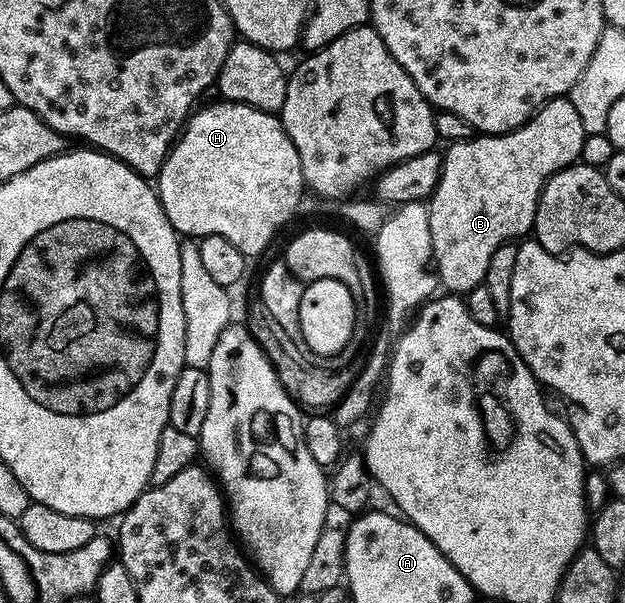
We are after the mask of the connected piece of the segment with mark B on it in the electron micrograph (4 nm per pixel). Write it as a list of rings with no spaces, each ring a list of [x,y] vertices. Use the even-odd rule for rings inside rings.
[[[557,97],[555,101],[543,105],[530,120],[511,133],[473,135],[445,146],[440,179],[428,199],[428,219],[424,225],[432,235],[432,265],[438,274],[441,288],[447,294],[465,295],[477,285],[483,284],[492,251],[501,245],[525,238],[533,230],[536,207],[546,180],[581,158],[586,136],[588,134],[584,131],[584,123],[580,123],[576,107],[572,107],[566,97]]]

